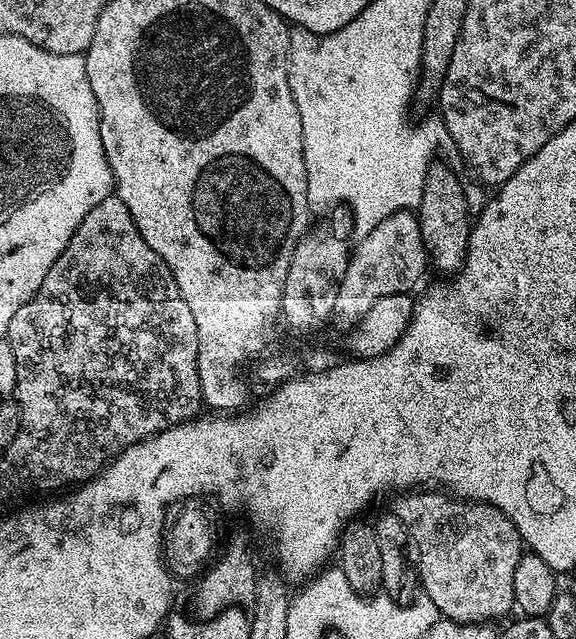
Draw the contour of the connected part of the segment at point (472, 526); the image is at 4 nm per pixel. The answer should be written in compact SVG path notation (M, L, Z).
M421 489L416 493L401 493L391 507L392 514L407 525L411 537L419 545L420 590L435 601L438 616L457 623L487 623L498 621L514 610L515 565L523 553L521 534L509 518L489 503L459 499L441 489Z

